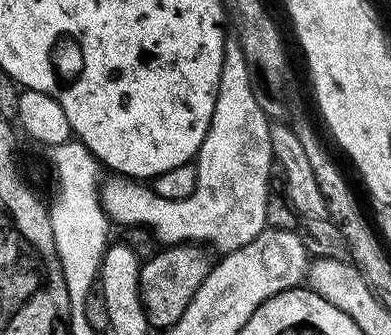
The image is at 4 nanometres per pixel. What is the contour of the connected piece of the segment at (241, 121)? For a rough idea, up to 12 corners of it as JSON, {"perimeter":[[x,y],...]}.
{"perimeter":[[225,39],[196,189],[112,184],[123,226],[240,248],[266,227],[268,117]]}

